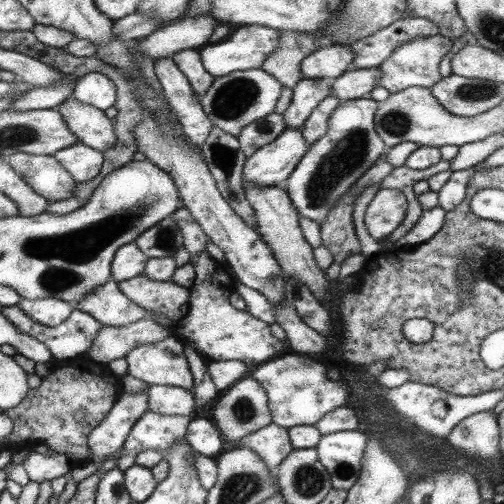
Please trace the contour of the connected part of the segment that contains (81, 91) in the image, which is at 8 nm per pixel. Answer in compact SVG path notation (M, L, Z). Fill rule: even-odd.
M88 72L75 79L70 96L80 103L89 104L103 111L114 104L116 88L108 76L98 72Z

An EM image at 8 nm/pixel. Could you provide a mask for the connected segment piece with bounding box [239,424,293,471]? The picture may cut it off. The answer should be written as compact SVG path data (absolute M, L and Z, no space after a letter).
M267 424L259 431L243 436L240 446L249 448L265 467L274 471L279 464L292 452L287 429L275 424Z

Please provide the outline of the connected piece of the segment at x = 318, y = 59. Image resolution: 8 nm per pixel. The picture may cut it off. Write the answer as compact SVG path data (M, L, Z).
M325 45L305 57L299 64L303 79L334 79L350 70L353 54L347 46Z

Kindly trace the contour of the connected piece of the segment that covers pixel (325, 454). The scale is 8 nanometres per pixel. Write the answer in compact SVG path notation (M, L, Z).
M361 428L321 435L314 450L330 476L332 488L348 491L357 482L365 444Z

